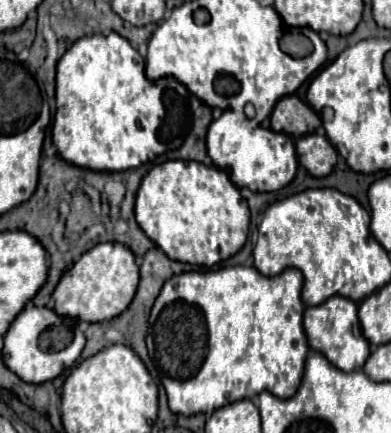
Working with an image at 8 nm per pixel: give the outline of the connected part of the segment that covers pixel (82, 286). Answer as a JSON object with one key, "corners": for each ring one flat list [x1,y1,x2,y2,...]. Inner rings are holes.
{"corners":[[102,243,86,251,58,281,54,289,54,311,86,323,110,321,134,299,138,287,138,265,134,253,120,243]]}

